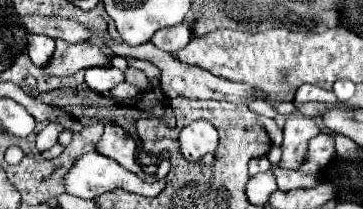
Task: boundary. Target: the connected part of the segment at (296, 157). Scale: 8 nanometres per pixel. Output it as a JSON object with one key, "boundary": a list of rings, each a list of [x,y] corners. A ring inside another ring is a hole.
{"boundary":[[[292,114],[284,126],[282,160],[278,166],[284,170],[298,170],[306,162],[310,138],[314,138],[318,134],[320,134],[320,130],[318,130],[314,118],[304,116],[304,114]]]}

